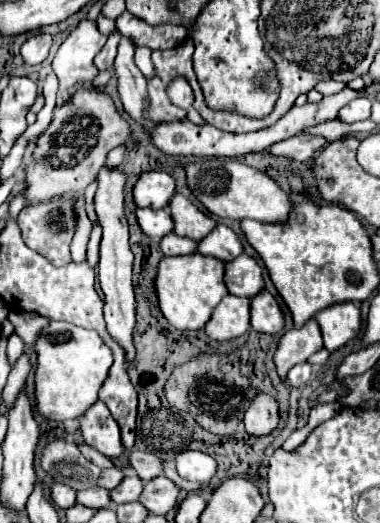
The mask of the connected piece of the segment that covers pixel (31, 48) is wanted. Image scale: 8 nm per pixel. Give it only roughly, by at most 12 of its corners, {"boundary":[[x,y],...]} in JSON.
{"boundary":[[32,35],[22,45],[28,65],[40,65],[50,51],[52,35]]}

